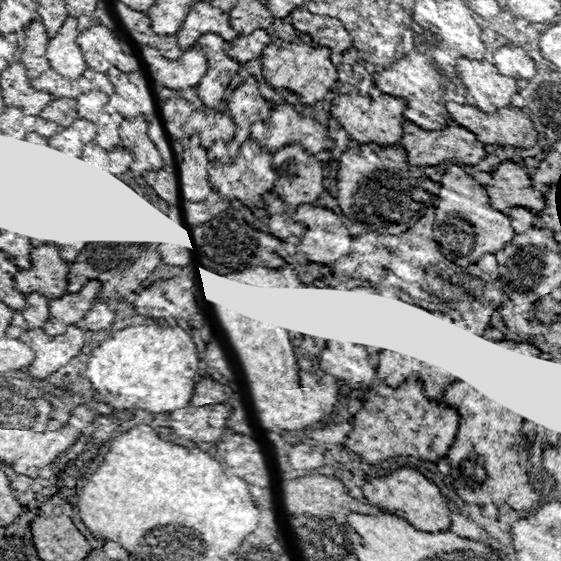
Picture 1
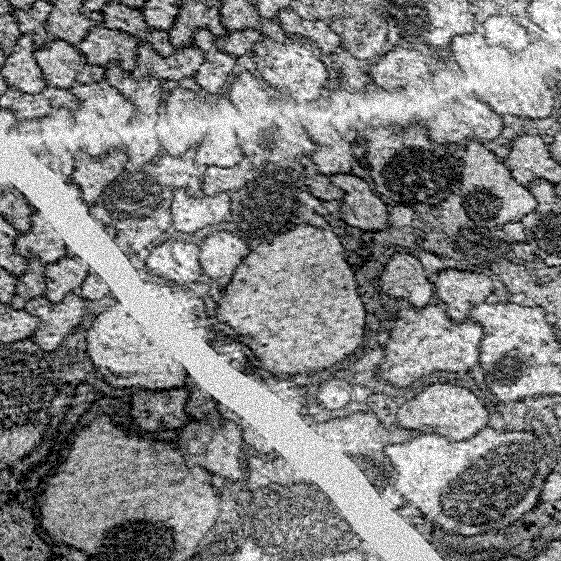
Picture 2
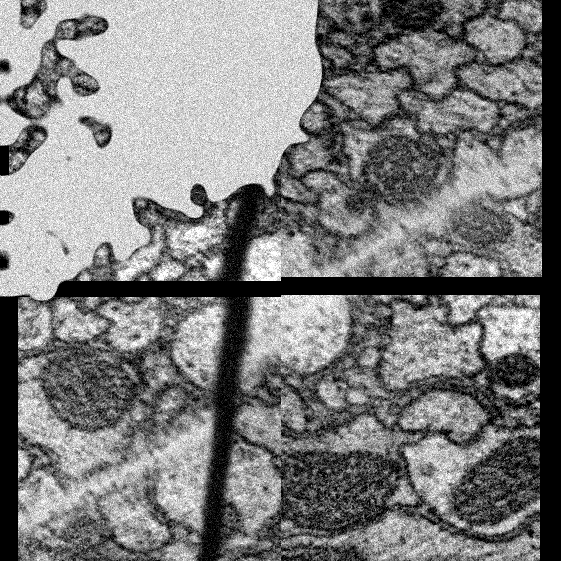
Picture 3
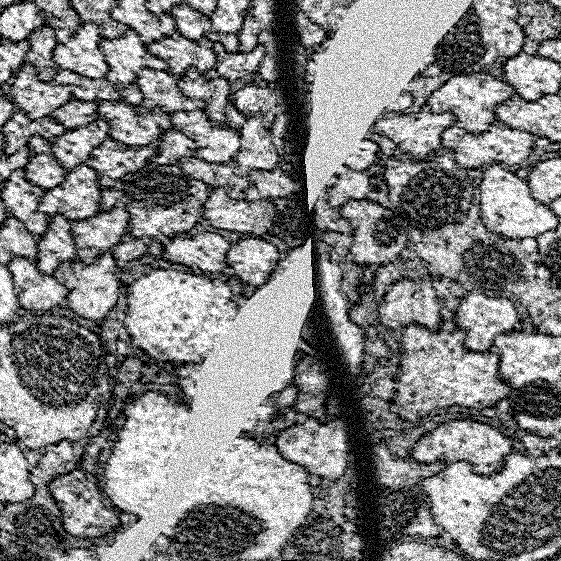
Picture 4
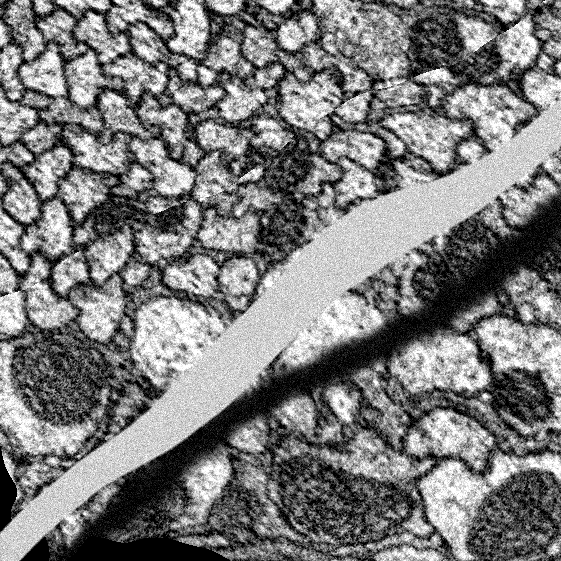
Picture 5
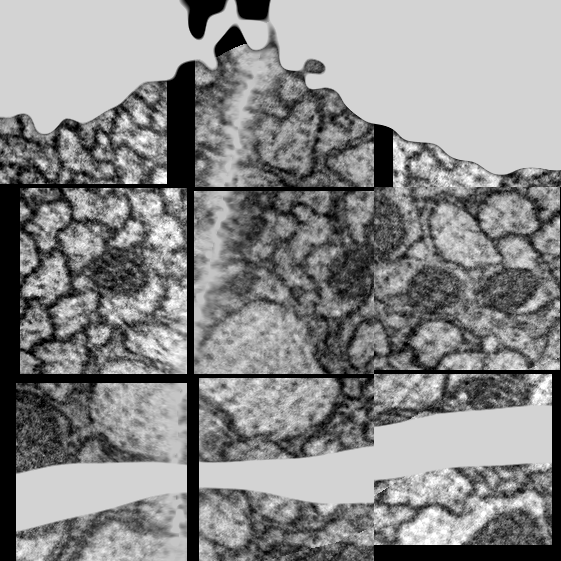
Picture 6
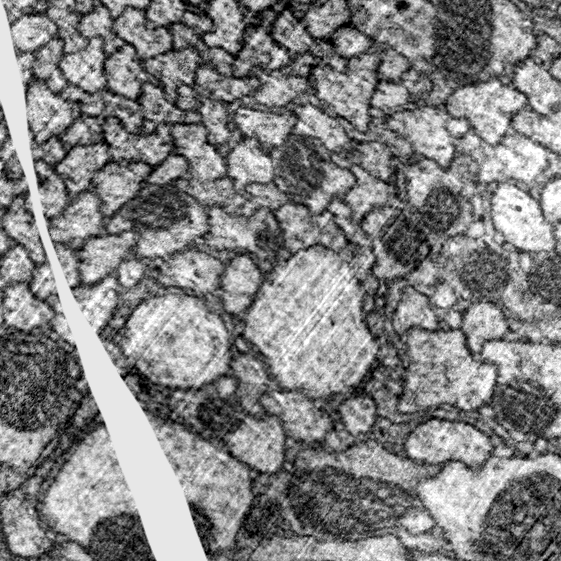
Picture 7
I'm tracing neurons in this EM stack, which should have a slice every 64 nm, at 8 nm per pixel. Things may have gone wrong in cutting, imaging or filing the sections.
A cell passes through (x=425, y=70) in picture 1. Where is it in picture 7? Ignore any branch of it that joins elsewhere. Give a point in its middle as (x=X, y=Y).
(x=489, y=107)

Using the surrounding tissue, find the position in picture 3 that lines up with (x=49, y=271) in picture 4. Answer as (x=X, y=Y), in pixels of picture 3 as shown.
(x=94, y=307)

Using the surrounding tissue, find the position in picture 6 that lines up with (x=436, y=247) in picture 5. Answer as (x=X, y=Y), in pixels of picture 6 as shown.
(x=351, y=239)

